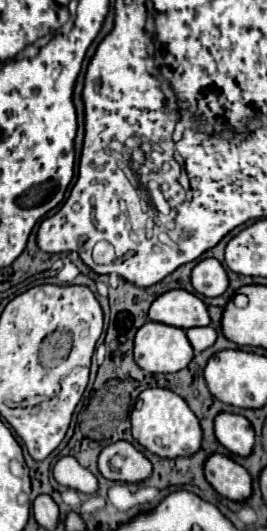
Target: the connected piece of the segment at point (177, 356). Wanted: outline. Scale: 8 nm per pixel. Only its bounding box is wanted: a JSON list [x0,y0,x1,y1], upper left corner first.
[134,322,194,374]

